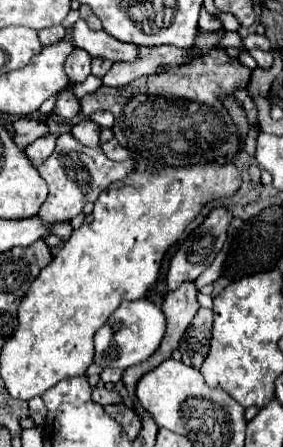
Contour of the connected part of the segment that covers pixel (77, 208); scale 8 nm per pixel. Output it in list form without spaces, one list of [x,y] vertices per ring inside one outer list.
[[[61,134],[57,138],[57,146],[55,146],[51,158],[47,158],[37,168],[49,186],[49,196],[43,202],[37,216],[49,230],[59,222],[71,222],[77,214],[81,214],[81,210],[87,202],[95,202],[97,196],[101,194],[101,190],[105,190],[109,184],[113,184],[117,180],[123,180],[127,174],[131,174],[135,170],[135,166],[137,166],[137,162],[133,158],[115,162],[115,160],[109,160],[99,146],[87,148],[79,140],[75,140],[71,134]]]

